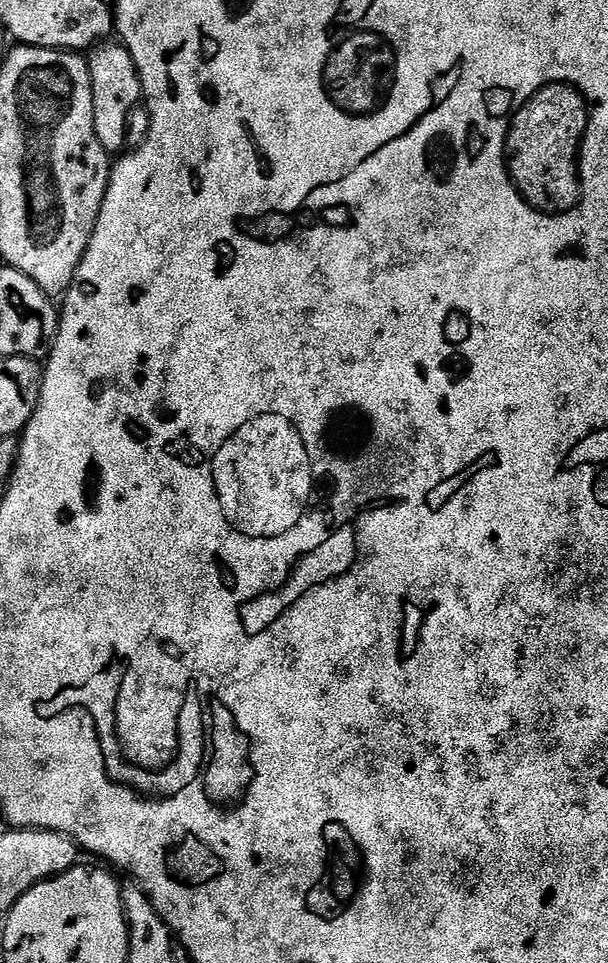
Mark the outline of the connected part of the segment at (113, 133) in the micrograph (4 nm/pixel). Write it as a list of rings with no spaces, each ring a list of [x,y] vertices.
[[[104,42],[91,49],[87,62],[94,94],[94,134],[98,134],[98,142],[102,142],[108,153],[120,154],[125,151],[128,123],[132,120],[132,111],[135,110],[136,103],[141,103],[142,93],[140,75],[134,66],[134,58],[130,58],[123,43],[112,43]]]

